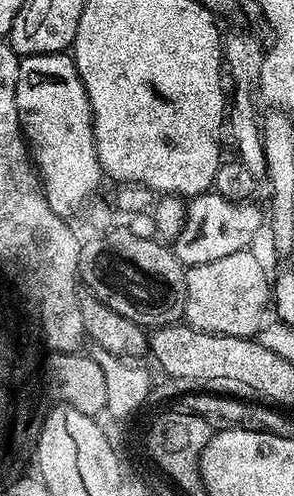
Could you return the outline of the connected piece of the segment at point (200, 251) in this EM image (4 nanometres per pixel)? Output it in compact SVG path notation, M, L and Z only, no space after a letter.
M217 193L193 196L186 205L184 229L172 241L175 257L187 268L204 265L208 261L220 261L220 257L232 257L232 253L247 250L250 242L264 227L264 211L254 201L234 203Z

